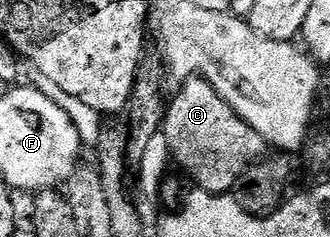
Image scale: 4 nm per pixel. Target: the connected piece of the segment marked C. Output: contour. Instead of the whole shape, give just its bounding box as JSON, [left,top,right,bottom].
[163,77,266,194]

